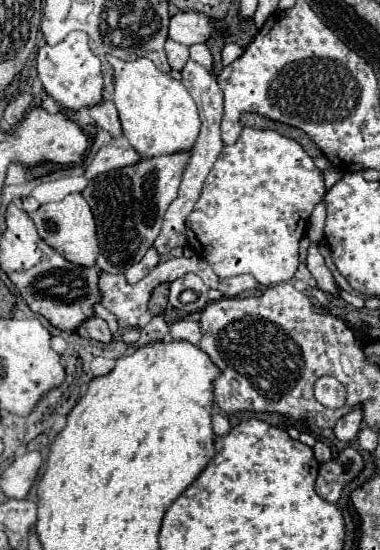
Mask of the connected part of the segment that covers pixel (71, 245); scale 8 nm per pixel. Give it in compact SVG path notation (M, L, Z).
M79 193L67 195L59 203L45 203L31 215L41 239L51 245L67 261L83 267L95 267L99 255L99 241L95 231L95 219L87 201Z

